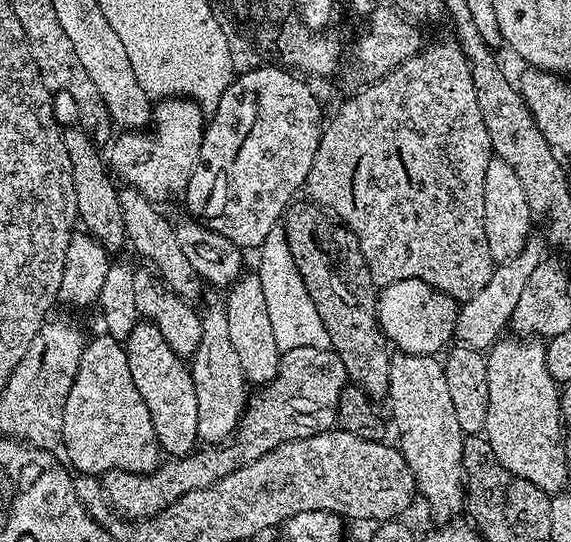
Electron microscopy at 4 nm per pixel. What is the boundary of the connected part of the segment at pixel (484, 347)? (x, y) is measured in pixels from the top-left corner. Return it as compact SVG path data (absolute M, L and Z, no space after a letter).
M529 237L522 253L518 253L518 257L499 264L483 289L478 289L474 297L463 300L459 304L454 335L461 344L473 347L475 351L487 352L509 330L514 308L518 305L518 297L526 285L526 277L530 277L530 273L538 269L545 254L543 253L544 247L546 248L545 240L536 238Z

